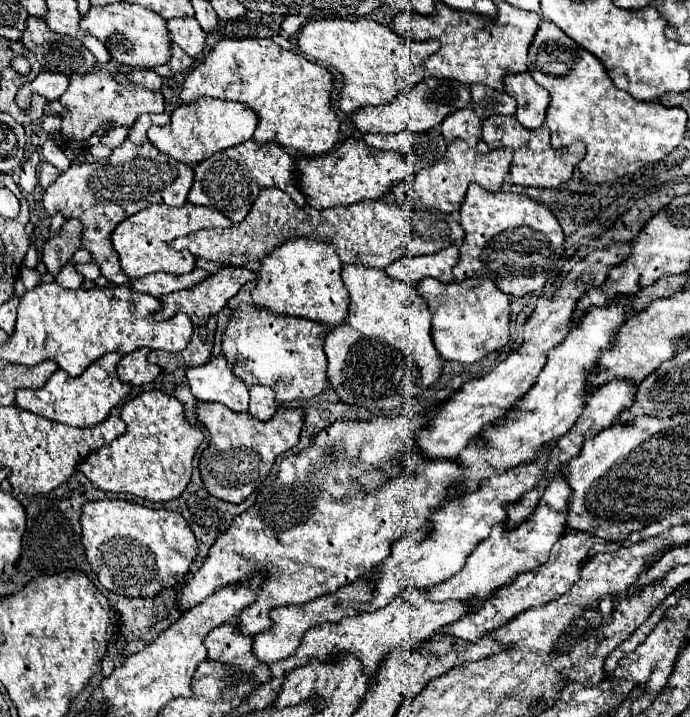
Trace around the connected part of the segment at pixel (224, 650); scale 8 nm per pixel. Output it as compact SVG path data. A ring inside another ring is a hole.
M232 623L212 629L206 635L204 647L208 651L208 661L220 661L236 667L238 671L252 675L258 685L270 679L268 665L260 663L252 653L252 637L244 637Z

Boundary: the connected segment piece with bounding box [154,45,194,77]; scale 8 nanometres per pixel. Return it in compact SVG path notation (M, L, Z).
M172 45L172 59L166 63L166 65L160 65L160 67L154 67L154 71L160 75L160 77L172 77L174 73L180 73L184 69L190 69L194 63L192 57L188 57L178 45Z

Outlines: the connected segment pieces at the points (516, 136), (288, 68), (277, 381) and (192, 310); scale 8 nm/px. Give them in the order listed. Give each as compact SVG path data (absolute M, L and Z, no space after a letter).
M494 115L482 121L482 141L490 149L498 147L510 147L514 151L514 163L510 167L510 181L514 185L524 185L524 187L558 187L566 183L578 161L584 157L586 149L582 143L576 143L576 151L572 149L554 149L550 145L550 133L548 127L542 125L538 129L526 129L518 123L516 117L508 115Z
M220 39L216 47L204 57L204 61L190 71L186 77L180 99L184 103L192 103L202 95L224 99L224 101L240 101L250 105L258 115L258 127L254 133L254 141L270 141L302 155L322 155L328 153L338 141L340 119L332 111L330 95L334 89L334 77L328 69L318 63L308 61L296 51L286 51L278 47L272 39Z
M240 305L228 321L228 327L224 331L222 339L222 353L228 359L228 367L240 381L244 381L248 387L260 383L268 385L274 389L278 401L296 401L296 399L310 399L320 395L326 385L326 355L324 355L324 339L328 335L328 327L320 325L310 319L300 319L300 317L284 317L284 315L272 315L266 309L258 305Z
M224 265L220 271L216 271L214 275L206 277L204 281L200 281L198 285L194 285L192 289L184 289L184 291L176 291L176 293L170 293L166 295L162 301L164 301L164 309L156 313L156 319L168 319L176 313L186 313L194 325L206 325L210 315L216 315L224 309L224 305L228 303L228 299L232 299L242 285L254 281L256 275L244 267L232 267L232 265Z

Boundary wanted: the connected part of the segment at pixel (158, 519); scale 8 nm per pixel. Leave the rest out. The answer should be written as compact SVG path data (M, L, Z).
M104 499L82 507L82 545L86 559L106 591L122 597L154 597L168 587L176 587L190 573L190 563L198 557L198 543L188 523L178 511L152 509L128 499Z

